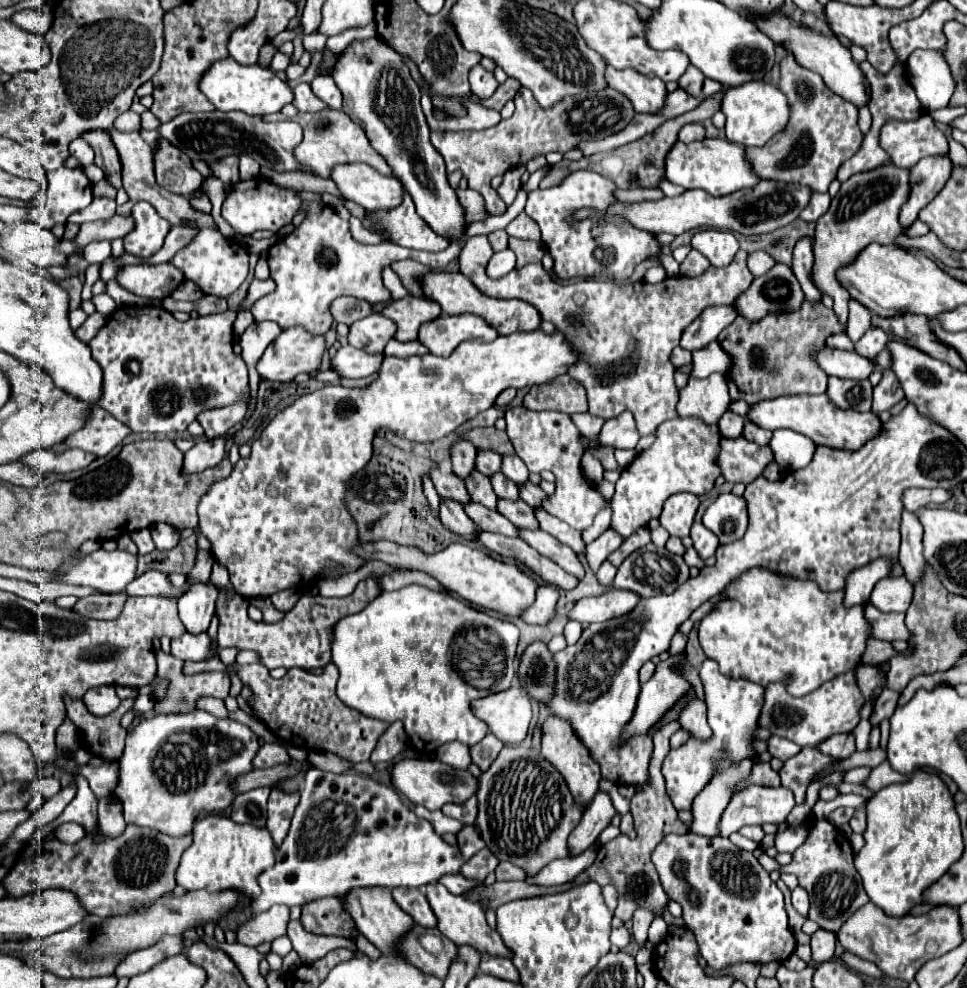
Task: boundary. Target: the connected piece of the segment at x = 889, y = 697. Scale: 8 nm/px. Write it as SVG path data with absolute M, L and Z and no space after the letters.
M884 689L884 691L878 695L878 699L876 699L876 703L874 703L874 713L870 715L870 725L872 725L872 727L878 727L882 719L888 719L888 717L892 715L892 711L896 709L898 697L900 697L900 695L896 695L896 691L888 691L888 689Z

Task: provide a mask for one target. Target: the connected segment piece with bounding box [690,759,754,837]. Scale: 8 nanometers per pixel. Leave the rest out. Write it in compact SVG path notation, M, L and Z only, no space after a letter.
M722 759L716 765L714 777L704 787L704 791L700 791L700 795L696 795L692 801L690 831L698 835L708 835L708 837L720 835L720 829L718 829L720 817L726 805L730 803L730 799L734 797L734 787L750 775L752 765L754 765L752 759L744 759L738 765Z

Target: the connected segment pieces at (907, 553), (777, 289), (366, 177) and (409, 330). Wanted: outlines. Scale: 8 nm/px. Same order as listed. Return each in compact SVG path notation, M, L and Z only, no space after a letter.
M902 513L902 545L900 545L900 565L910 585L916 585L924 577L924 557L922 557L922 527L914 513Z
M774 265L770 273L756 277L734 301L736 313L748 321L760 321L772 311L796 311L804 299L802 287L788 265Z
M364 163L336 165L330 179L336 183L344 199L362 205L366 211L396 207L400 203L400 193L404 191L398 179L380 175Z
M406 295L404 299L388 301L380 313L396 323L398 329L394 337L398 341L412 341L418 337L420 323L436 319L442 313L442 309L432 299L420 299L414 295Z

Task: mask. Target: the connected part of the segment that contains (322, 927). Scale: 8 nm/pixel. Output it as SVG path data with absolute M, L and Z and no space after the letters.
M342 897L318 899L302 907L300 923L314 935L336 935L354 941L360 931L344 907Z

